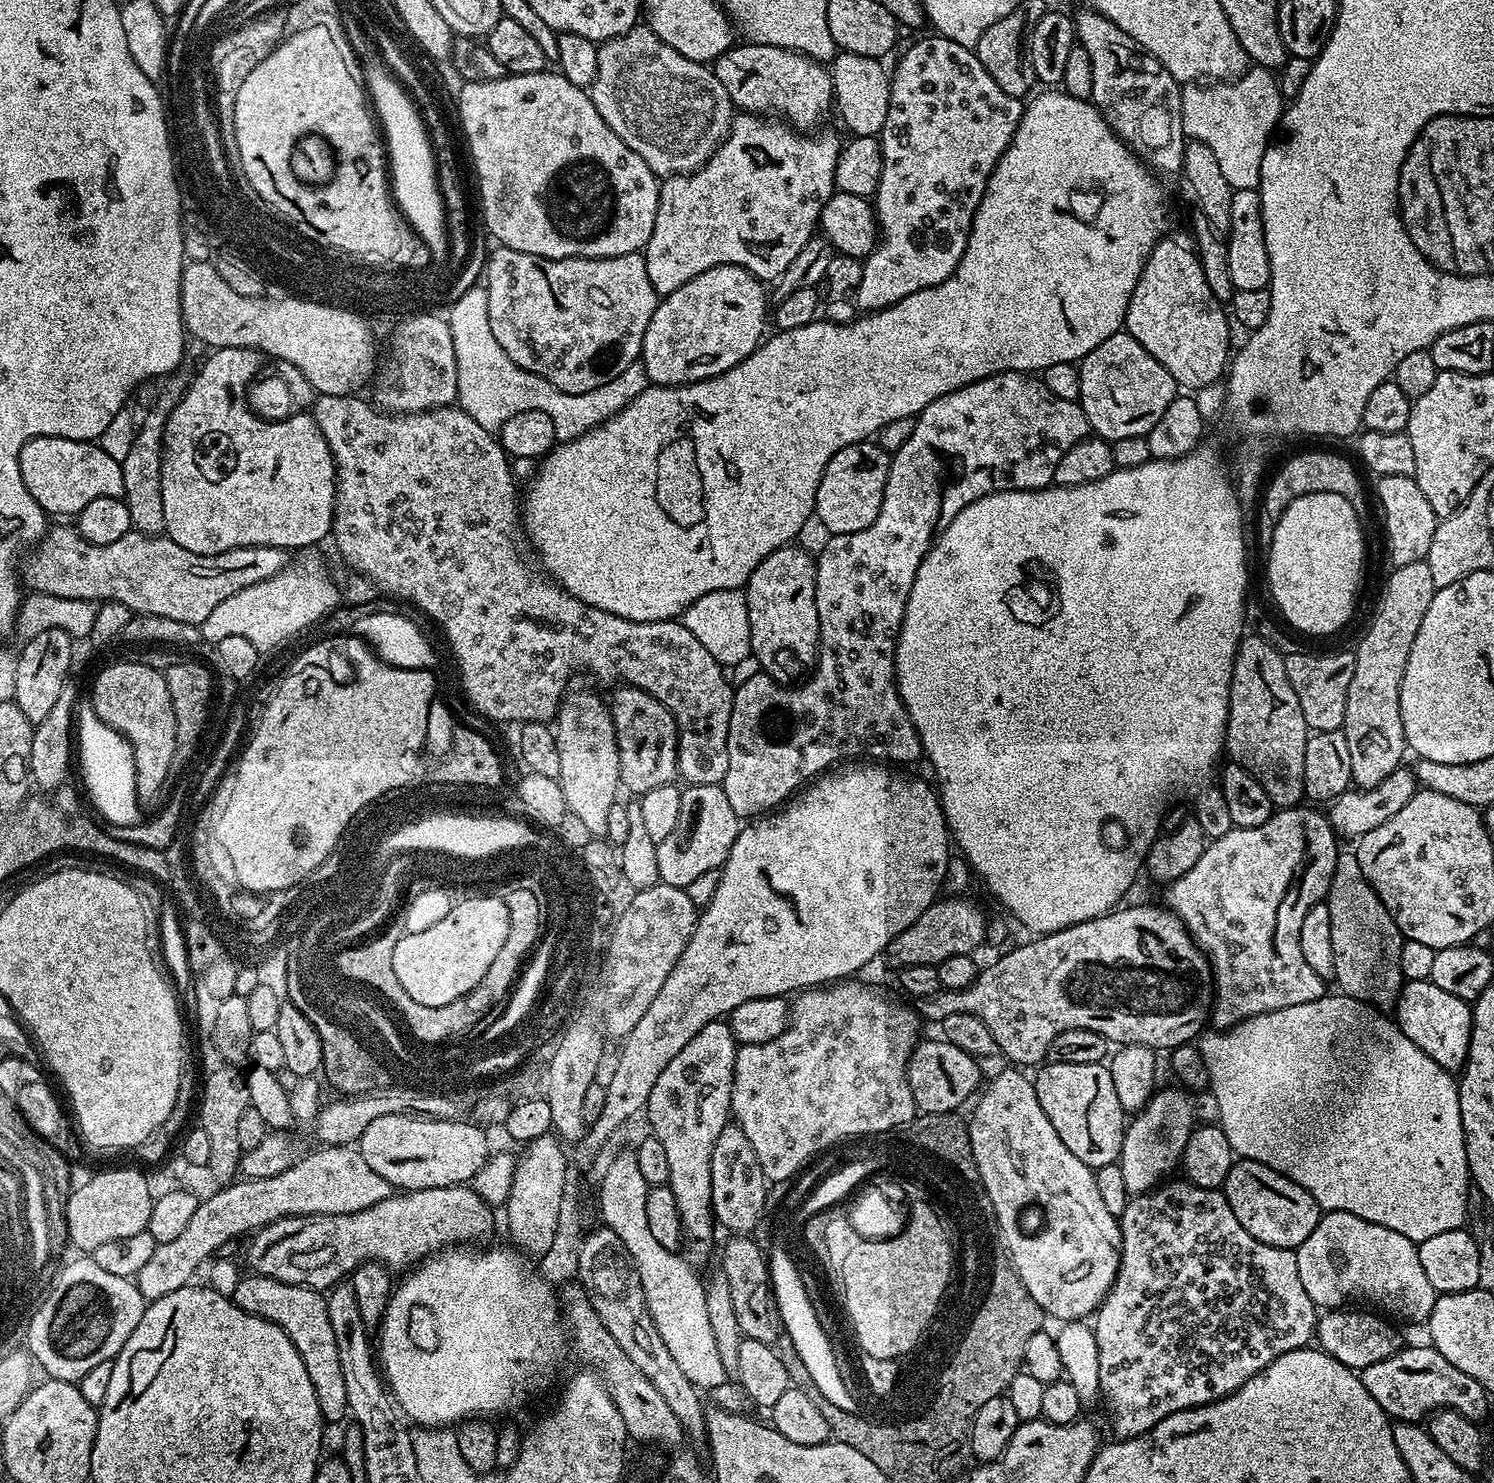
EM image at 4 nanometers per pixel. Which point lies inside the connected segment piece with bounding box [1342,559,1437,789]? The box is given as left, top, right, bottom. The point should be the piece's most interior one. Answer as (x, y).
(1373, 729)

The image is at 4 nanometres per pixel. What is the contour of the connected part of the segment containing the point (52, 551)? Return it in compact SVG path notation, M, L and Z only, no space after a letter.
M49 527L40 543L27 553L23 561L22 584L25 589L54 594L58 598L78 598L93 602L113 600L114 603L129 608L127 611L132 614L158 614L158 618L174 618L178 622L199 626L206 622L206 618L210 618L210 613L218 607L218 602L226 602L230 594L238 594L238 590L246 590L246 586L254 586L278 574L289 560L289 553L285 549L266 546L235 548L217 556L203 556L182 550L182 546L169 540L167 535L148 536L145 532L135 530L122 534L118 542L98 546L82 539L75 527Z

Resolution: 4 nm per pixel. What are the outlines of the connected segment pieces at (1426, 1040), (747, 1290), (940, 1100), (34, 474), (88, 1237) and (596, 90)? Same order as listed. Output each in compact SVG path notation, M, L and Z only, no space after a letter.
M1431 978L1409 980L1401 987L1394 1001L1396 1025L1414 1041L1423 1052L1430 1054L1438 1066L1456 1074L1468 1063L1468 1051L1472 1038L1472 1004L1454 994L1446 994L1439 986L1434 986Z
M734 1234L722 1250L720 1268L726 1274L732 1305L736 1313L738 1326L745 1339L775 1345L783 1333L783 1324L779 1315L773 1314L771 1299L771 1271L765 1253L753 1240L744 1234Z
M943 1038L921 1039L912 1050L912 1055L906 1065L908 1085L914 1094L916 1108L921 1113L955 1113L960 1110L968 1099L971 1101L977 1095L978 1089L981 1087L980 1068L976 1064L979 1064L977 1057L952 1045L948 1040Z
M39 436L22 446L22 482L26 490L34 494L34 502L42 506L45 514L72 518L89 502L94 502L94 498L123 497L120 460L100 446L90 440L71 440L61 436Z
M112 1168L109 1172L100 1172L97 1176L89 1178L85 1184L80 1184L71 1189L68 1198L68 1238L73 1249L81 1248L79 1251L84 1254L91 1252L105 1242L115 1242L118 1238L130 1238L133 1234L145 1231L148 1227L150 1210L154 1192L148 1189L148 1180L136 1168Z
M644 22L637 23L636 27L631 28L626 34L622 34L613 40L605 40L599 45L598 74L591 86L590 95L598 114L602 114L606 126L610 126L610 130L614 130L614 134L618 134L618 138L622 138L622 142L626 142L626 146L630 146L630 150L634 150L634 154L638 154L638 158L642 158L646 162L646 166L650 166L650 170L658 178L687 176L698 171L715 154L716 147L732 131L734 105L730 94L726 94L726 86L722 86L722 82L718 82L715 71L708 64L699 64L697 60L691 60L682 54L678 54L678 50L674 50L674 46L666 46L666 42L662 42L658 38L658 34L654 34L654 30L650 30L647 23Z

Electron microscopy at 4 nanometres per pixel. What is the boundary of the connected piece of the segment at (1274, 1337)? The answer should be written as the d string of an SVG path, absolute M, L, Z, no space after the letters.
M1187 1182L1167 1184L1151 1192L1145 1192L1142 1196L1131 1197L1126 1210L1119 1216L1122 1234L1120 1273L1094 1313L1100 1395L1103 1403L1108 1403L1108 1412L1112 1415L1112 1428L1117 1432L1115 1435L1122 1440L1129 1440L1138 1434L1148 1432L1154 1426L1158 1426L1162 1418L1170 1418L1170 1414L1178 1414L1182 1410L1190 1410L1203 1404L1212 1404L1230 1395L1247 1380L1254 1378L1254 1374L1258 1374L1267 1364L1274 1362L1274 1358L1299 1348L1309 1347L1316 1335L1318 1309L1310 1294L1306 1294L1305 1288L1302 1287L1295 1251L1258 1242L1258 1238L1254 1238L1254 1234L1250 1234L1250 1230L1246 1230L1246 1226L1242 1226L1238 1218L1234 1218L1234 1210L1230 1210L1230 1202L1224 1197L1223 1191L1199 1188Z

